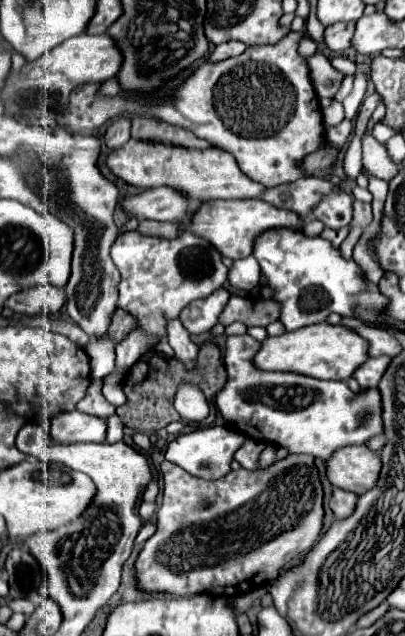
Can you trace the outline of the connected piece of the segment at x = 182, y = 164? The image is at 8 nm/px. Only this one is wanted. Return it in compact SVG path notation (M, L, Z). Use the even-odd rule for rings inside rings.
M130 138L122 148L108 156L108 168L128 184L140 188L154 188L158 184L170 184L182 190L190 200L216 200L216 198L258 198L264 194L266 186L250 180L236 164L234 156L220 148L190 150L182 146L162 144L162 142L142 142Z

